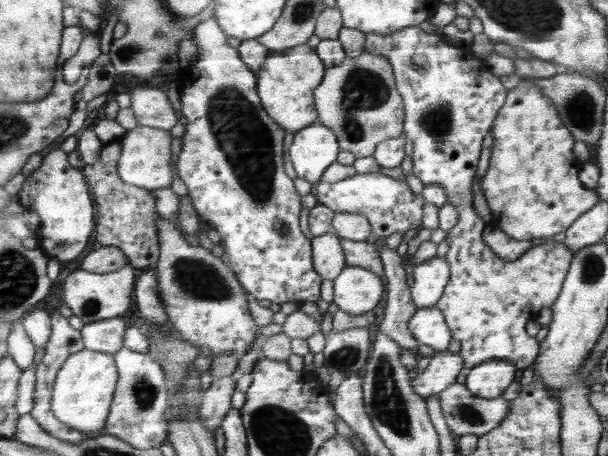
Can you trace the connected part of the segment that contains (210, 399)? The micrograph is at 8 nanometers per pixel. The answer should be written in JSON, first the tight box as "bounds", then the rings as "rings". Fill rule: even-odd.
{"bounds":[198,376,235,431],"rings":[[[227,376],[213,380],[211,386],[203,394],[203,405],[198,415],[207,429],[215,431],[221,426],[225,415],[232,408],[235,386],[233,377]]]}

